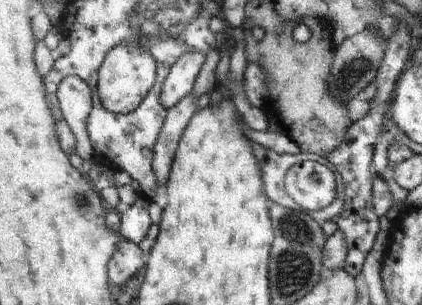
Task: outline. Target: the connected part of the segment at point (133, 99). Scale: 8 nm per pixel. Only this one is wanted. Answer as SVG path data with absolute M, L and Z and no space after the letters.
M126 42L112 47L103 60L97 84L98 94L102 106L116 114L128 114L134 112L141 102L147 97L154 86L157 77L155 58L146 46L139 42Z

